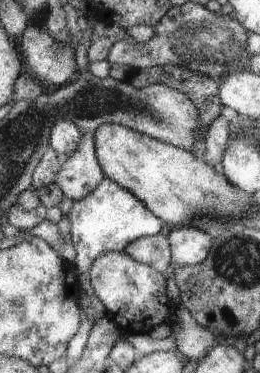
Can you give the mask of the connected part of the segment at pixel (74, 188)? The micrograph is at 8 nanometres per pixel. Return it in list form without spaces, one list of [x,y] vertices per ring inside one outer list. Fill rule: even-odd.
[[[84,132],[79,148],[63,158],[62,165],[55,182],[72,201],[79,202],[100,186],[106,175],[96,153],[95,132]]]

